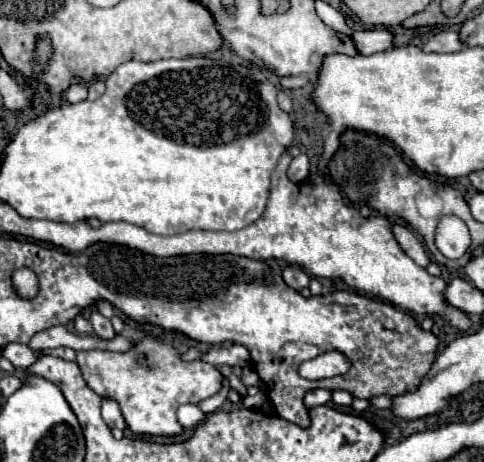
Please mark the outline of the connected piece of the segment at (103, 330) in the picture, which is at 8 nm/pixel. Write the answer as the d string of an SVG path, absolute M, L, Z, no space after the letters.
M93 311L91 313L91 325L95 329L95 335L101 337L101 339L105 339L105 341L111 341L115 337L115 331L111 327L111 321L105 319L99 311Z

